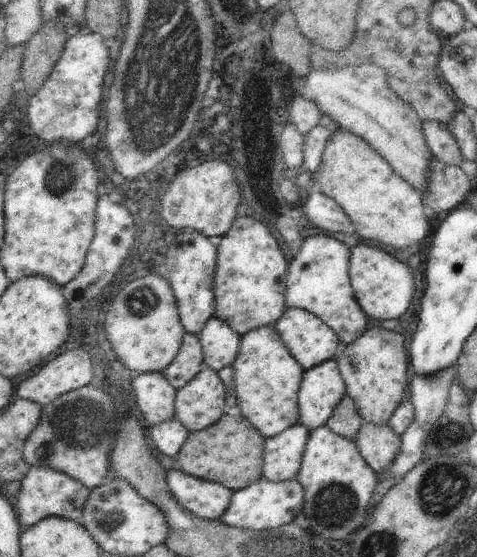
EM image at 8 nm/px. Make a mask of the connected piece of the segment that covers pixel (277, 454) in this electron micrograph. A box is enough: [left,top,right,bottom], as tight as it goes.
[263,424,310,482]

